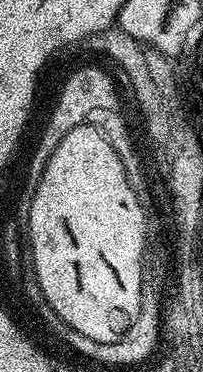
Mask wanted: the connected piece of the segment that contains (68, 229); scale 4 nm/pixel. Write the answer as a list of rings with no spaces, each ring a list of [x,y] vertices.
[[[82,125],[71,129],[63,141],[51,153],[47,161],[47,169],[43,169],[43,175],[35,190],[34,200],[31,202],[30,215],[27,220],[27,247],[31,252],[31,271],[35,276],[35,287],[43,297],[49,302],[51,309],[68,325],[71,329],[94,339],[110,339],[115,333],[121,333],[123,329],[131,329],[131,325],[139,313],[140,307],[140,281],[141,281],[141,258],[144,253],[144,245],[141,243],[141,211],[137,211],[137,203],[133,203],[133,195],[129,195],[129,187],[125,187],[125,175],[121,175],[123,165],[117,164],[117,159],[113,159],[115,149],[109,151],[105,147],[106,142],[98,136],[97,130],[88,125]]]

